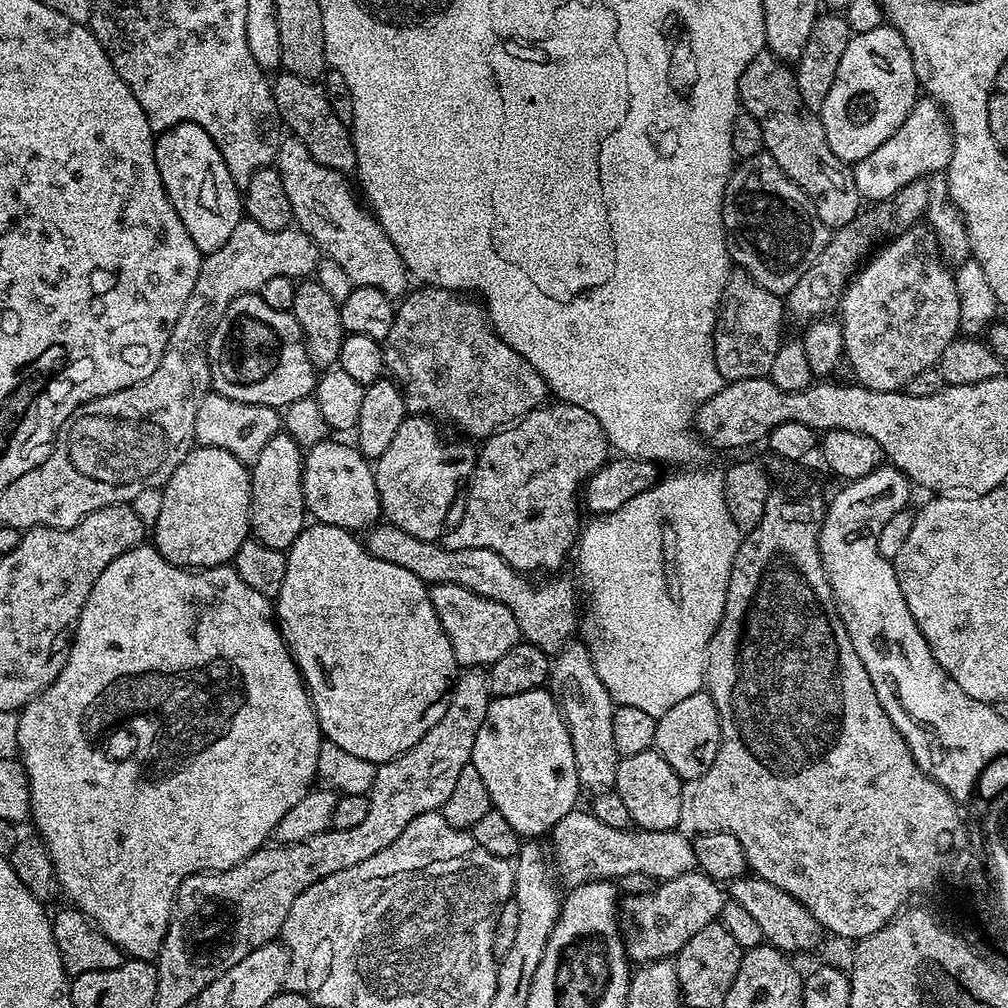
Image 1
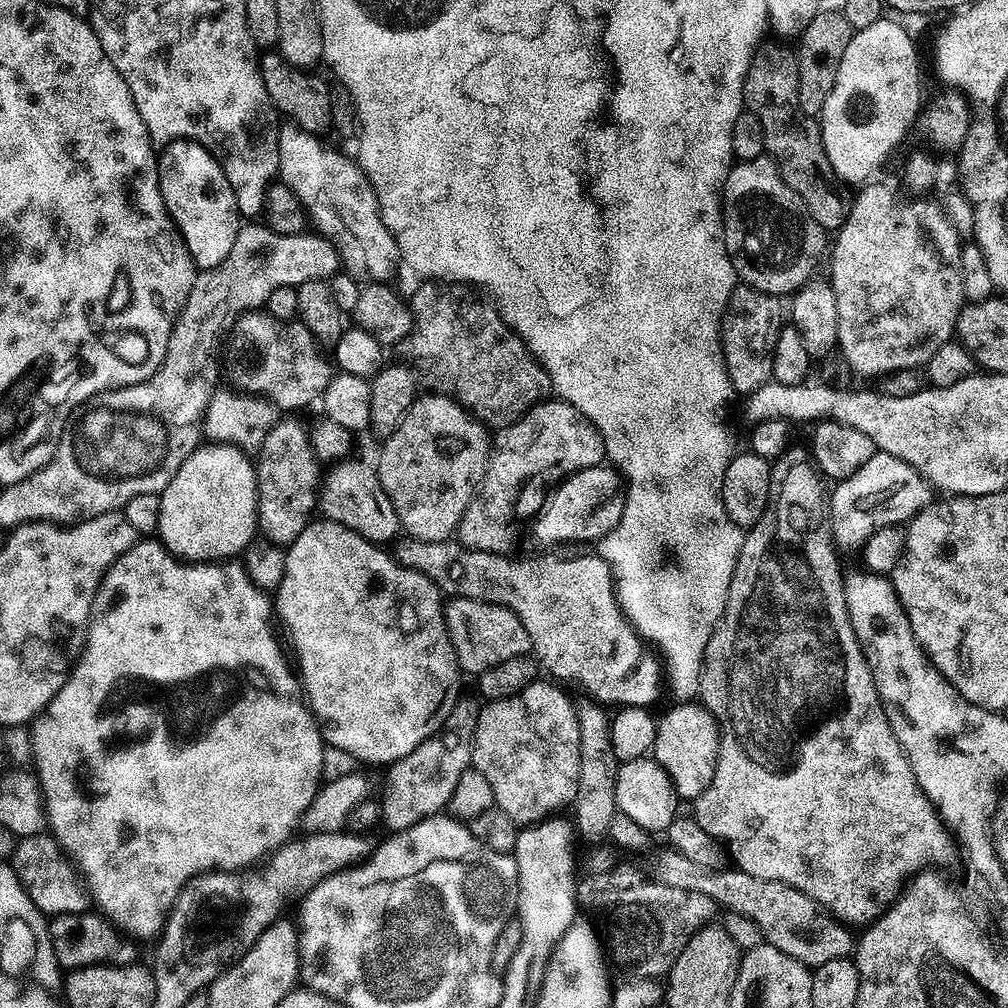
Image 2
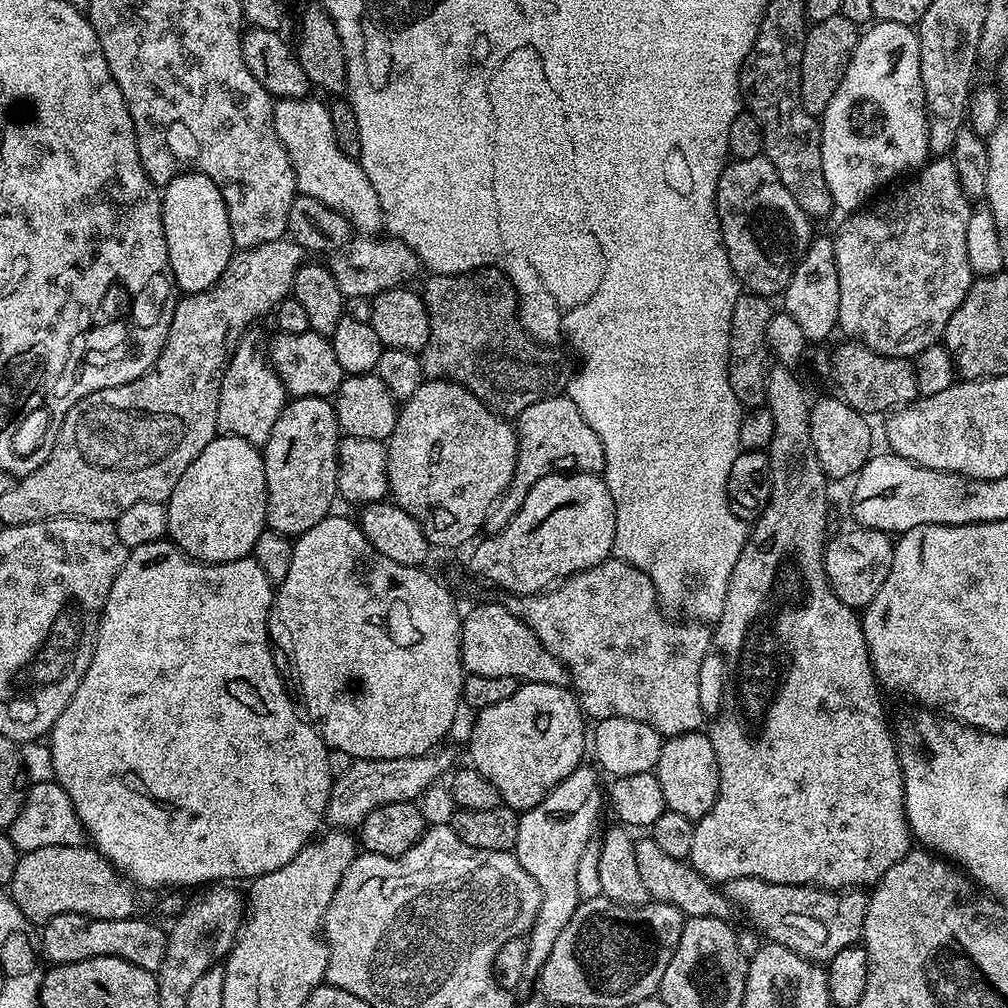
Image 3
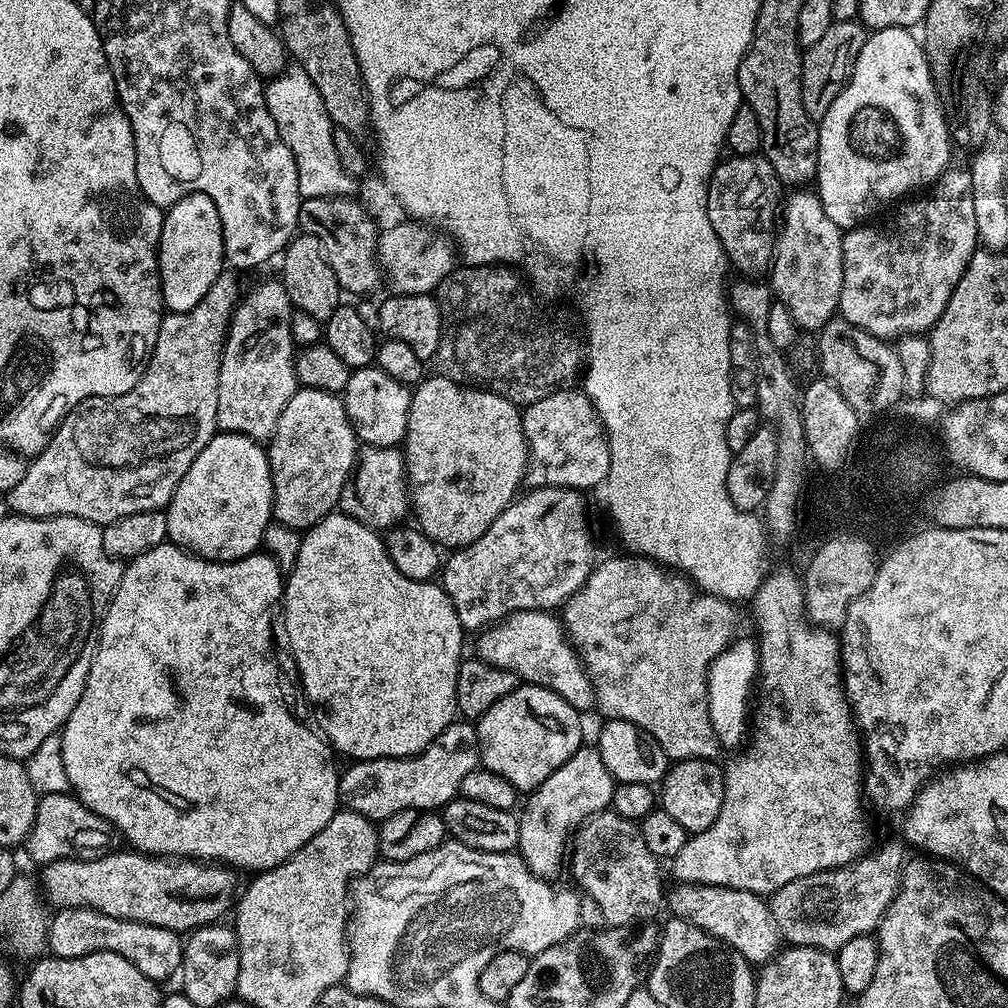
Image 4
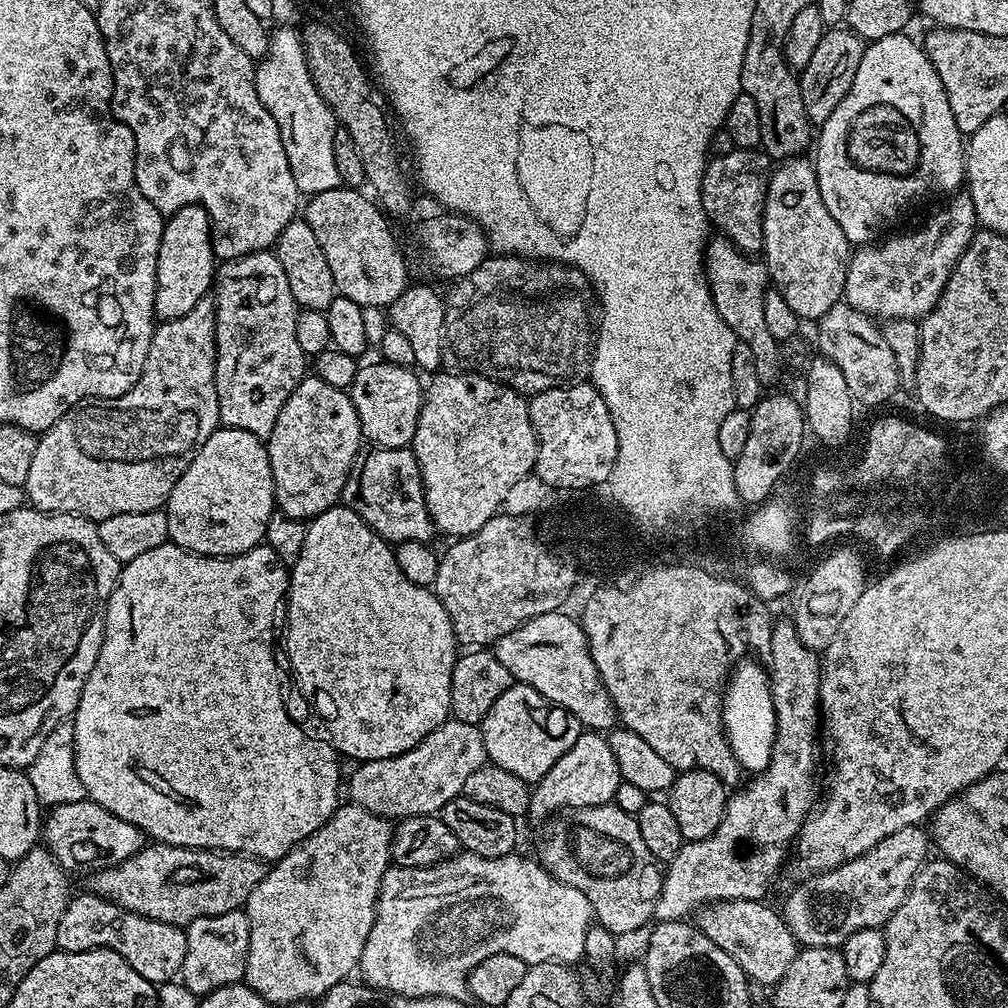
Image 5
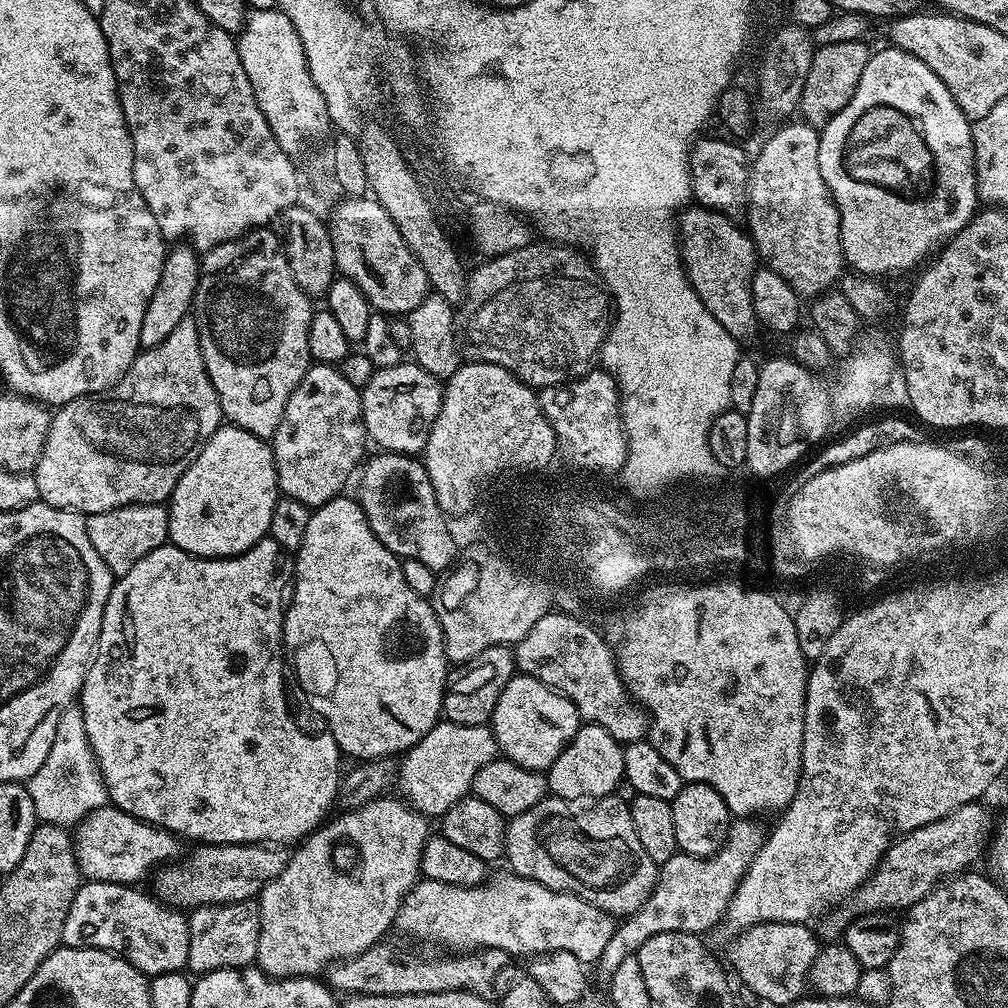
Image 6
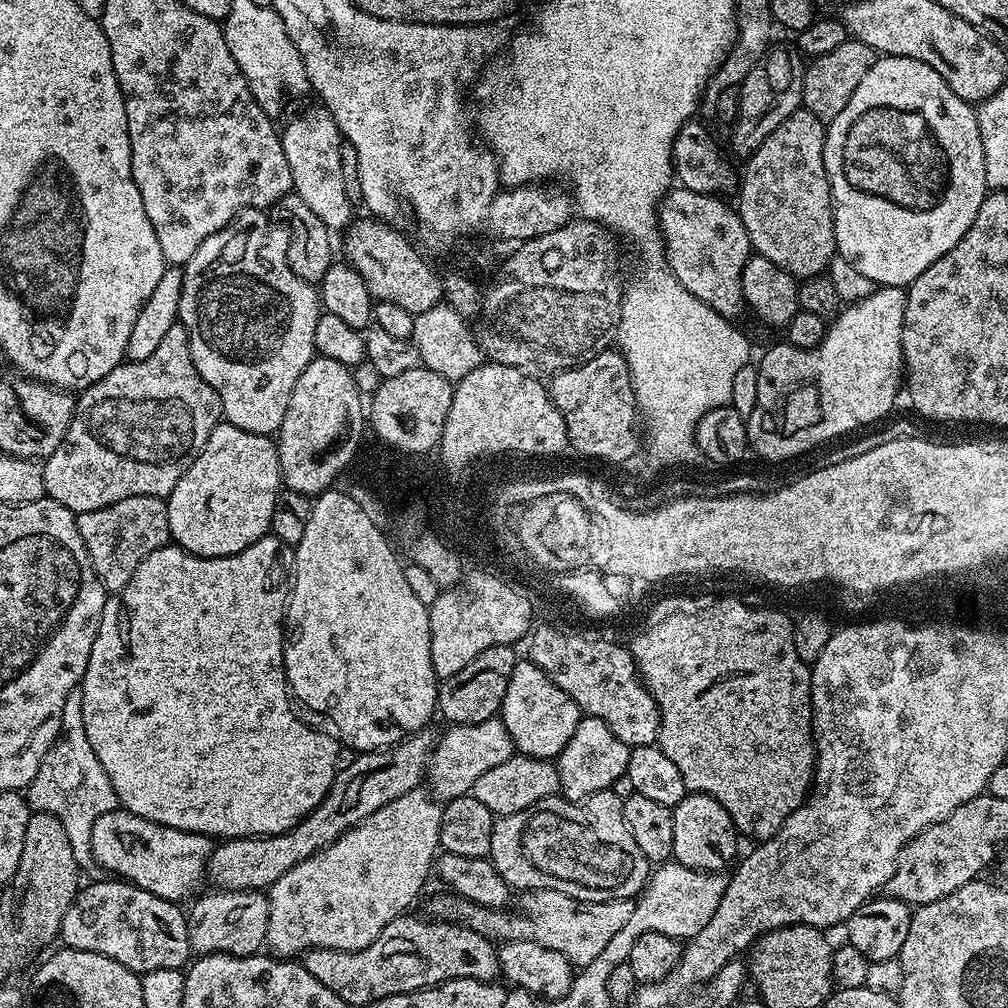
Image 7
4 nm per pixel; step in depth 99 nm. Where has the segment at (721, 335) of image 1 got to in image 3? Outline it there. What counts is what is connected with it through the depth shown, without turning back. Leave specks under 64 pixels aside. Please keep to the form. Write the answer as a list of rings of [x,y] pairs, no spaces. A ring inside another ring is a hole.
[[[742,294],[736,299],[732,325],[730,326],[730,350],[728,351],[728,381],[730,390],[745,409],[761,407],[765,403],[764,395],[768,385],[770,371],[770,353],[766,342],[766,326],[774,311],[769,297],[755,294]]]

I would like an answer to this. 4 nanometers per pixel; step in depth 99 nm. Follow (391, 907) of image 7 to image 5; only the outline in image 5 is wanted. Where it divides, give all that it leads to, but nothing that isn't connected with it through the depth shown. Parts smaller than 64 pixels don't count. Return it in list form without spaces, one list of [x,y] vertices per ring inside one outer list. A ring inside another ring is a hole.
[[[344,803],[315,834],[275,861],[248,899],[250,950],[243,983],[273,1006],[296,1004],[299,1000],[315,1001],[325,996],[330,986],[345,983],[351,977],[348,975],[357,971],[370,926],[374,926],[380,880],[392,864],[393,825],[358,804]]]

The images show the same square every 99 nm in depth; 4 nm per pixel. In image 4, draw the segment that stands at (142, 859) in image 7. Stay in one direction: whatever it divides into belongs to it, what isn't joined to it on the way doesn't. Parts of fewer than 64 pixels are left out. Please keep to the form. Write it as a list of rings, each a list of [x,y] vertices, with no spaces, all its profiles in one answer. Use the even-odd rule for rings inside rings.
[[[68,792],[46,794],[36,802],[36,813],[32,828],[28,831],[26,849],[36,866],[49,864],[54,860],[93,860],[113,851],[114,829],[94,810]]]

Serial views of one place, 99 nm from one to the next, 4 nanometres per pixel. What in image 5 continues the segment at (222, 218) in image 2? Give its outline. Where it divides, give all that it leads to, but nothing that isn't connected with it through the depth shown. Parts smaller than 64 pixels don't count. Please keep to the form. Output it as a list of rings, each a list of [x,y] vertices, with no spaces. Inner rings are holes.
[[[200,204],[182,206],[165,219],[162,242],[158,246],[156,293],[154,310],[156,320],[163,322],[190,314],[198,302],[209,295],[214,284],[218,261],[212,249],[212,220]]]

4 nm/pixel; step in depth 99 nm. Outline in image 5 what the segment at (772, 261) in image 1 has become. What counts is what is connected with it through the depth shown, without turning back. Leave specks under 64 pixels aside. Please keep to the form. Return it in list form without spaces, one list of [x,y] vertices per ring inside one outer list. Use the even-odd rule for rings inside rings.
[[[732,150],[729,156],[713,155],[704,168],[702,202],[711,227],[719,230],[734,247],[747,254],[756,254],[764,247],[762,222],[764,199],[768,193],[769,161],[756,150]]]

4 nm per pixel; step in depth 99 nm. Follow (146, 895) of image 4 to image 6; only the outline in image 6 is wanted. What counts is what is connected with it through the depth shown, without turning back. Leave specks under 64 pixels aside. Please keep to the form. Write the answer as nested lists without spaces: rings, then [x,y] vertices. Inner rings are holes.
[[[200,844],[193,848],[196,849],[189,856],[181,855],[175,862],[165,863],[151,877],[151,891],[161,904],[177,910],[195,910],[211,904],[233,904],[259,897],[265,886],[282,874],[289,858],[289,853],[283,847],[263,844]]]

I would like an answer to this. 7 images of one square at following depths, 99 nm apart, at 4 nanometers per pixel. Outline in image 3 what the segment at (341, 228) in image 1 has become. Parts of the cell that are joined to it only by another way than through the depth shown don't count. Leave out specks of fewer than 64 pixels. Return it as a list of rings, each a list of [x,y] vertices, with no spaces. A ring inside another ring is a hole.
[[[277,99],[272,106],[274,130],[292,163],[297,193],[316,198],[330,210],[337,211],[357,233],[379,233],[384,228],[384,215],[378,194],[374,186],[370,186],[370,178],[366,178],[359,159],[338,150],[329,105],[312,99]]]

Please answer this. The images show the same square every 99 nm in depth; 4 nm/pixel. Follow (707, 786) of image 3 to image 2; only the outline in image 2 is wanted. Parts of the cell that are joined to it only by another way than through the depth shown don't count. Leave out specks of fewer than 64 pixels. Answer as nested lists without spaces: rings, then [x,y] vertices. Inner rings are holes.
[[[680,702],[656,725],[656,737],[651,755],[666,770],[681,801],[695,802],[710,786],[716,773],[716,759],[720,757],[720,730],[707,708],[699,702]]]

